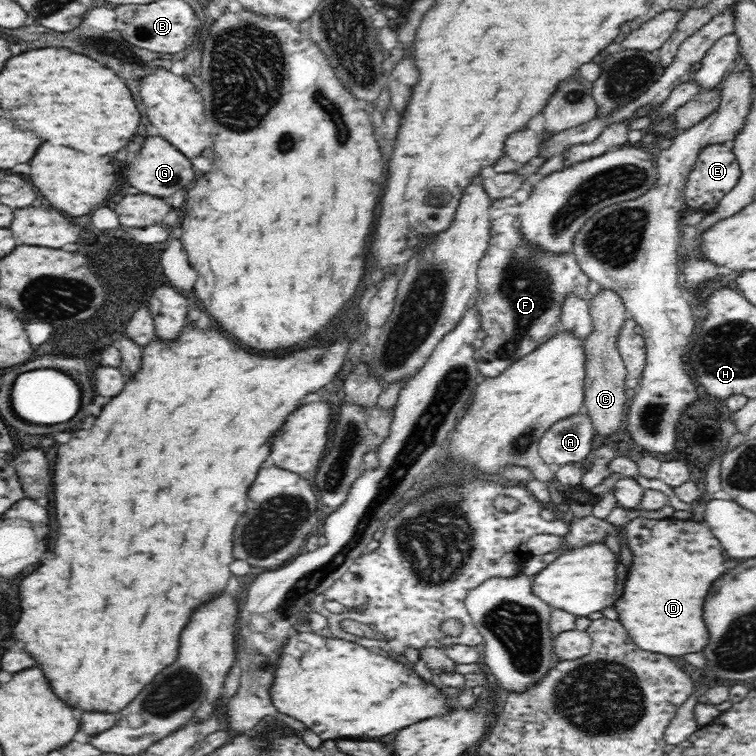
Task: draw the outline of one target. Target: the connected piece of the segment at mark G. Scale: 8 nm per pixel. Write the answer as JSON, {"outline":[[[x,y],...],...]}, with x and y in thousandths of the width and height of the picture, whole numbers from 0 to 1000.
{"outline":[[[212,179],[196,180],[188,188],[188,196],[175,214],[177,214],[175,225],[169,220],[172,243],[177,243],[185,254],[196,254],[196,257],[214,259],[214,262],[222,262],[222,259],[233,257],[235,251],[246,249],[259,235],[259,225],[254,222],[251,212],[238,198],[233,197],[233,193]]]}

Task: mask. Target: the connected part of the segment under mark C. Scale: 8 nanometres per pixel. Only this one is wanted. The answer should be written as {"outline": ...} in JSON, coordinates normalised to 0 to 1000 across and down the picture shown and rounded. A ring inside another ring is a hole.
{"outline":[[[799,381],[795,388],[783,392],[779,401],[784,437],[783,442],[770,452],[774,460],[771,538],[783,554],[787,571],[804,577],[817,569],[817,565],[825,563],[823,553],[828,549],[833,528],[827,509],[829,489],[816,462],[816,439],[833,419],[820,393],[808,384]]]}

